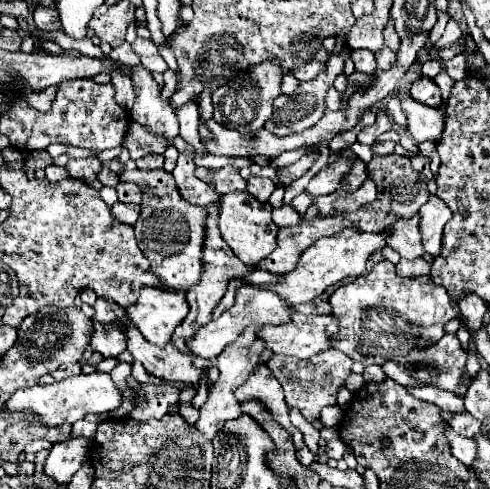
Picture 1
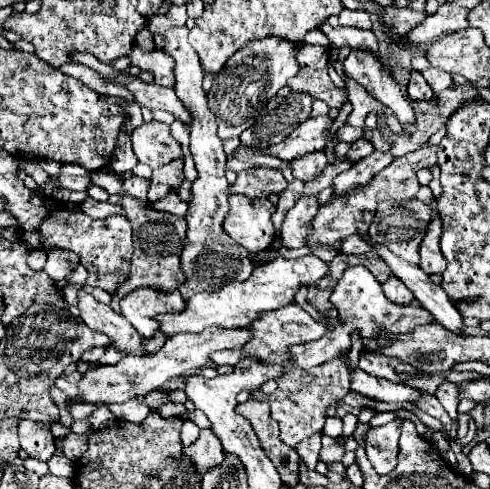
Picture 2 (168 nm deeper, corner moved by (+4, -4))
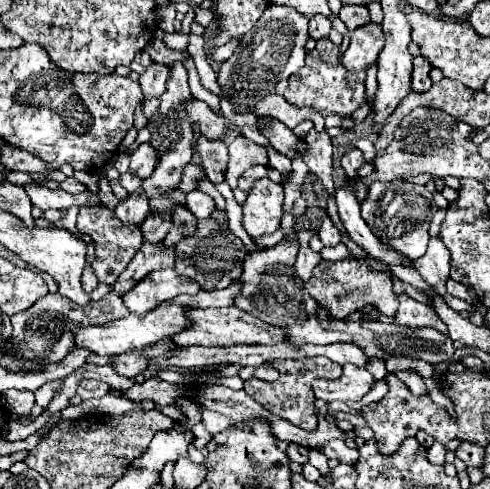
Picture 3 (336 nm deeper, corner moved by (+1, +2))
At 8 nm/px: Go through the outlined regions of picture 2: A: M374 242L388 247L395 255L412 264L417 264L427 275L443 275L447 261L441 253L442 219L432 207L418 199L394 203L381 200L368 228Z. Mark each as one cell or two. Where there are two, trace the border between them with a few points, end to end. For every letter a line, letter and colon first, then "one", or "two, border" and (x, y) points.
A: two, border (435, 212), (429, 220), (419, 244), (417, 264)

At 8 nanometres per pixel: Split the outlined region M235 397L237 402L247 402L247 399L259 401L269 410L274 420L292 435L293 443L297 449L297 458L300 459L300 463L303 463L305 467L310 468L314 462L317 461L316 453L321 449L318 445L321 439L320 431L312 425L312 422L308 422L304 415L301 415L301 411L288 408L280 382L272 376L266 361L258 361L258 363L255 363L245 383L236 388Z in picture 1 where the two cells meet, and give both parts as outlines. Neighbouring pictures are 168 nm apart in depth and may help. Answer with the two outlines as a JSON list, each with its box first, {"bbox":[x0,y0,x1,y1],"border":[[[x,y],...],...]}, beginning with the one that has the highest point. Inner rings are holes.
[{"bbox":[235,361,317,468],"border":[[[266,361],[255,363],[245,383],[236,388],[235,397],[237,402],[247,402],[247,399],[259,401],[269,410],[274,420],[292,435],[297,449],[297,458],[305,467],[310,468],[317,461],[317,455],[309,451],[308,446],[304,444],[303,434],[293,426],[290,419],[290,408],[285,403],[284,391],[280,382],[269,371]]]},{"bbox":[290,409,321,454],"border":[[[290,409],[290,419],[293,426],[303,434],[304,444],[308,446],[309,451],[316,454],[321,449],[318,445],[321,439],[320,431],[312,425],[312,422],[308,422],[304,415],[301,415],[301,411],[297,409]]]}]

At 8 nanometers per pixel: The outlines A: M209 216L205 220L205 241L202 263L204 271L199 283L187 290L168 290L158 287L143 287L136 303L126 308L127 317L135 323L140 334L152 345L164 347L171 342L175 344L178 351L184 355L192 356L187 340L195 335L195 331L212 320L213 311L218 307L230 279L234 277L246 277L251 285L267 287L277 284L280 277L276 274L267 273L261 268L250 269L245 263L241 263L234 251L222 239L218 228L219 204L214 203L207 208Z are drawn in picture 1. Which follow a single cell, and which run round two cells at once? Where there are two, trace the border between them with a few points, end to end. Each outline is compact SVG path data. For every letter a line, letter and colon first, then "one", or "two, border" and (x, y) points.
A: two, border (185, 290), (184, 295), (188, 305), (188, 312), (173, 330), (170, 337), (171, 341)

